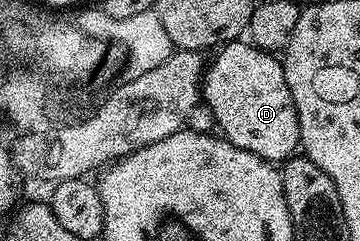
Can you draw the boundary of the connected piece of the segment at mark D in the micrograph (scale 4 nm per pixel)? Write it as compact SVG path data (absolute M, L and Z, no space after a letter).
M246 40L227 42L215 54L218 55L211 62L209 59L205 67L200 98L212 112L214 125L220 131L221 137L236 148L244 148L244 152L260 156L265 162L285 163L299 149L300 124L292 92L288 92L288 80L284 76L281 61L271 51L262 50Z

